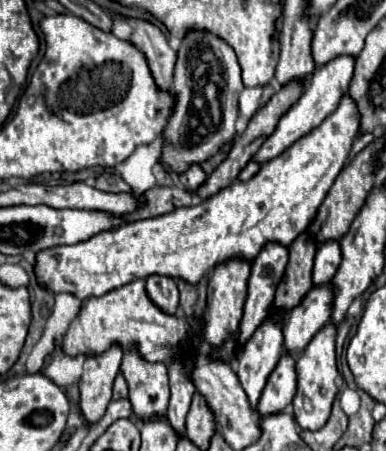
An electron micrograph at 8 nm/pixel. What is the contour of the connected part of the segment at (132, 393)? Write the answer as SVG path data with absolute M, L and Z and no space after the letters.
M137 347L125 351L121 373L129 383L129 401L133 405L135 421L149 419L151 415L163 415L169 403L169 379L167 365L151 363L141 357Z

